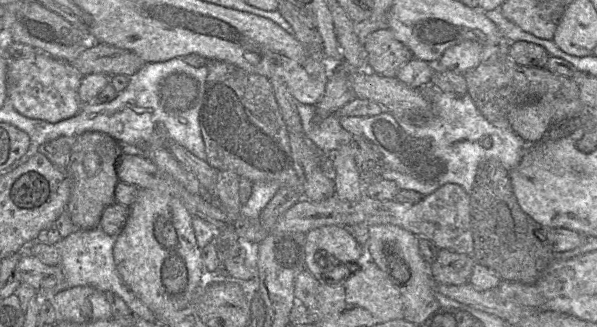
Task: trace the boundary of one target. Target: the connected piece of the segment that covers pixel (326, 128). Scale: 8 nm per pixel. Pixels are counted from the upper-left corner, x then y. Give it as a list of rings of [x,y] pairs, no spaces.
[[[295,101],[304,133],[317,150],[323,154],[331,154],[338,148],[349,143],[352,134],[344,130],[339,118],[331,114],[323,121],[315,122],[315,105]]]

